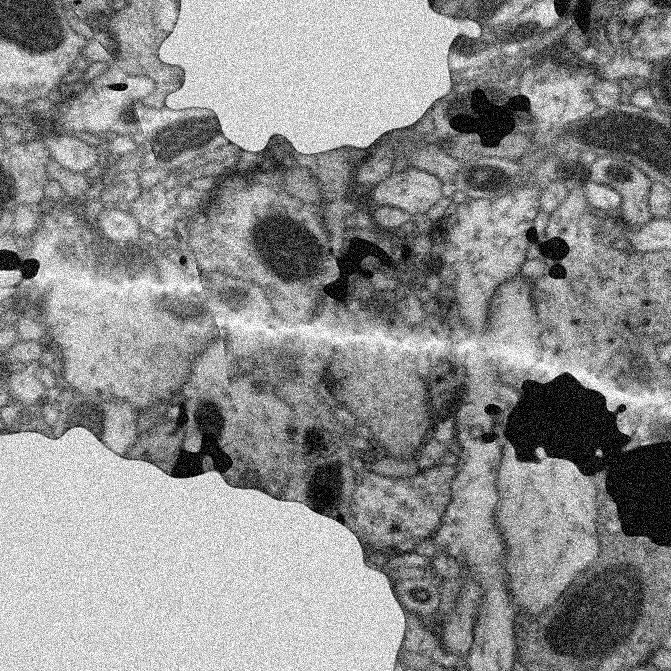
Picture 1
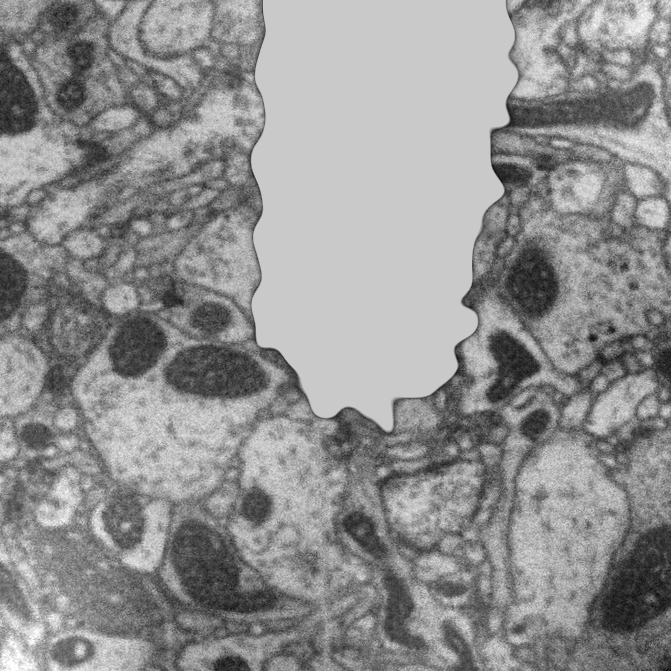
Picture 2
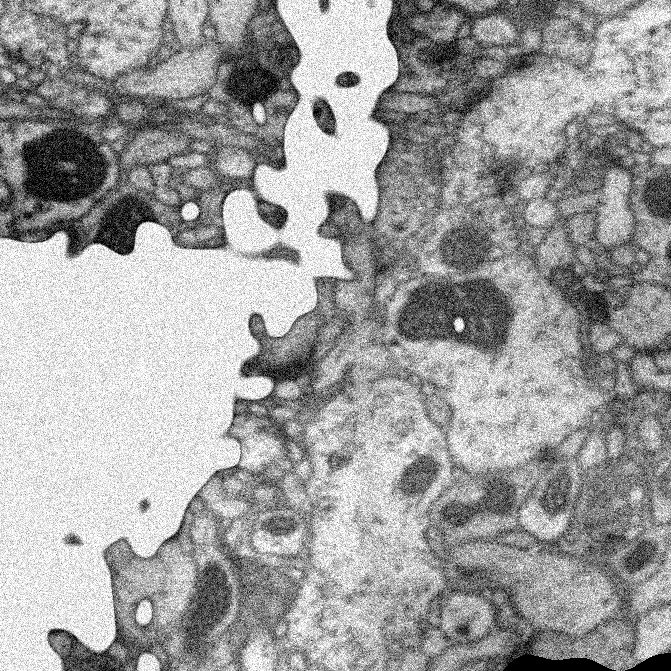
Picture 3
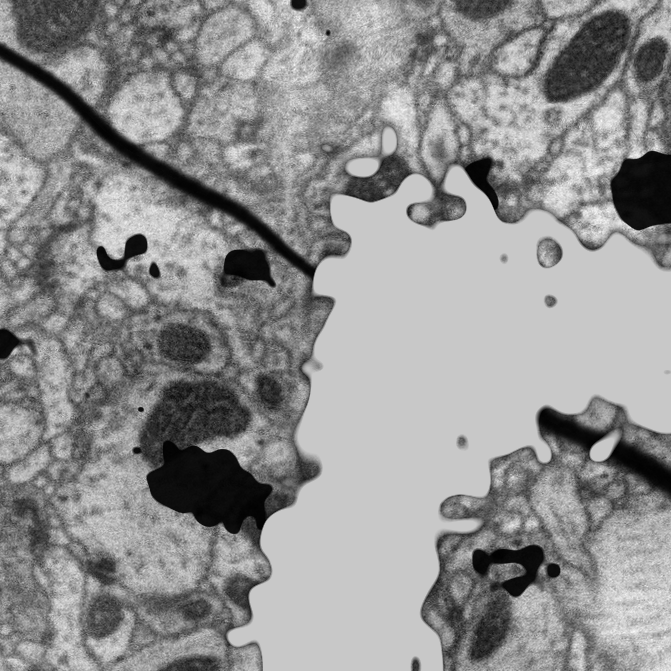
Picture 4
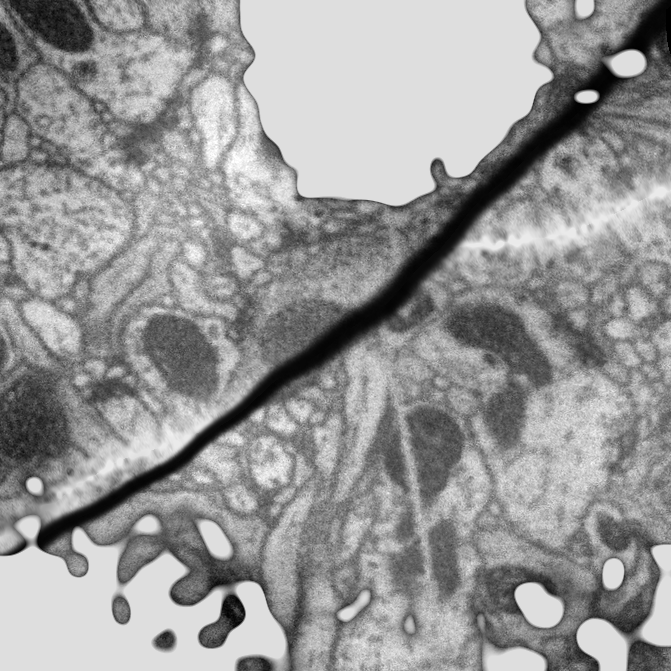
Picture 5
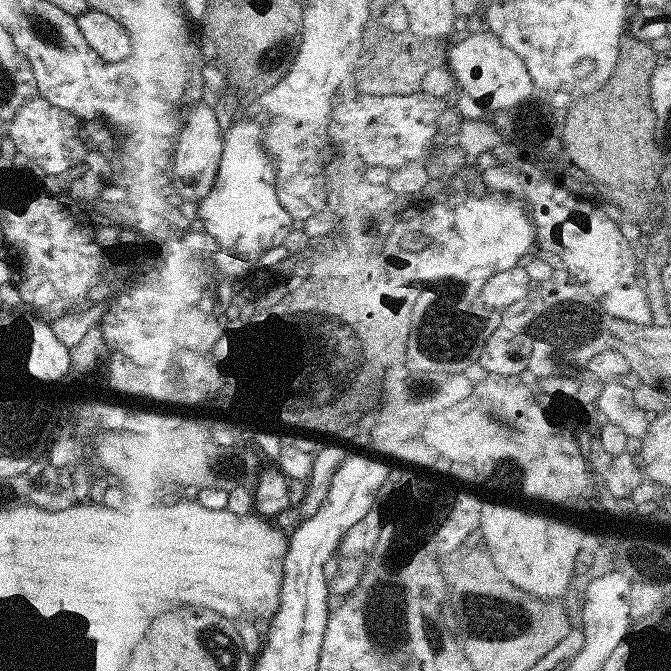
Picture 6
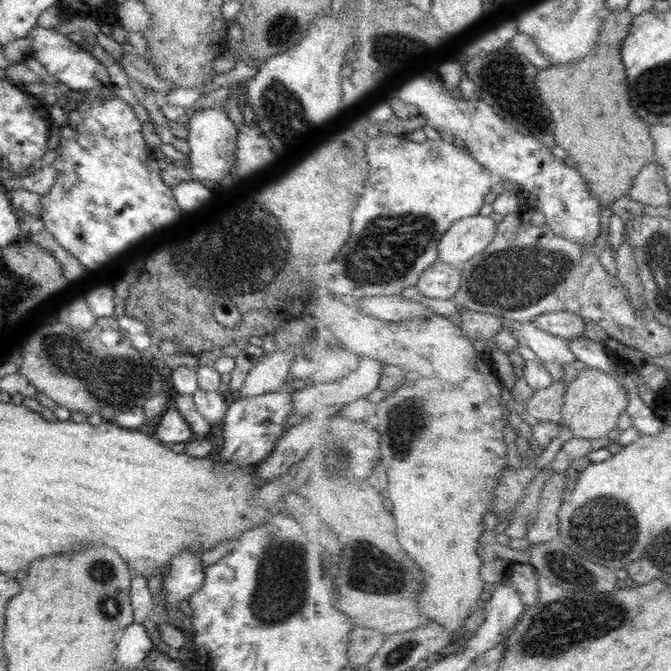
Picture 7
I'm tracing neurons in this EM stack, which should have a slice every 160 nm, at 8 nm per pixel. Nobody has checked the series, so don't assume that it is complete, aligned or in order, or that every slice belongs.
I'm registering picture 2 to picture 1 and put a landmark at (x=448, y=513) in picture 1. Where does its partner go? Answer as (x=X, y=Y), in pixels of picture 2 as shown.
(x=475, y=510)

